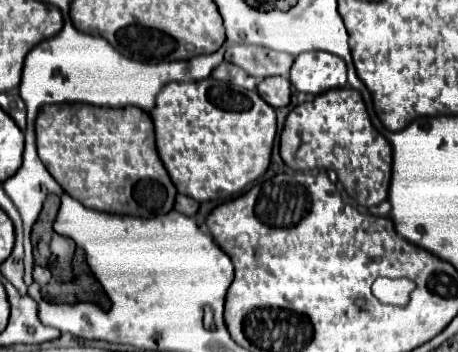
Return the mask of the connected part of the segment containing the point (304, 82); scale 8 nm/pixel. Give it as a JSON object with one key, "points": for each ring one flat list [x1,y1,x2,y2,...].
{"points":[[324,51,302,53,294,59,290,83,298,91,312,95,324,93,334,87,346,87,346,63,344,59]]}

